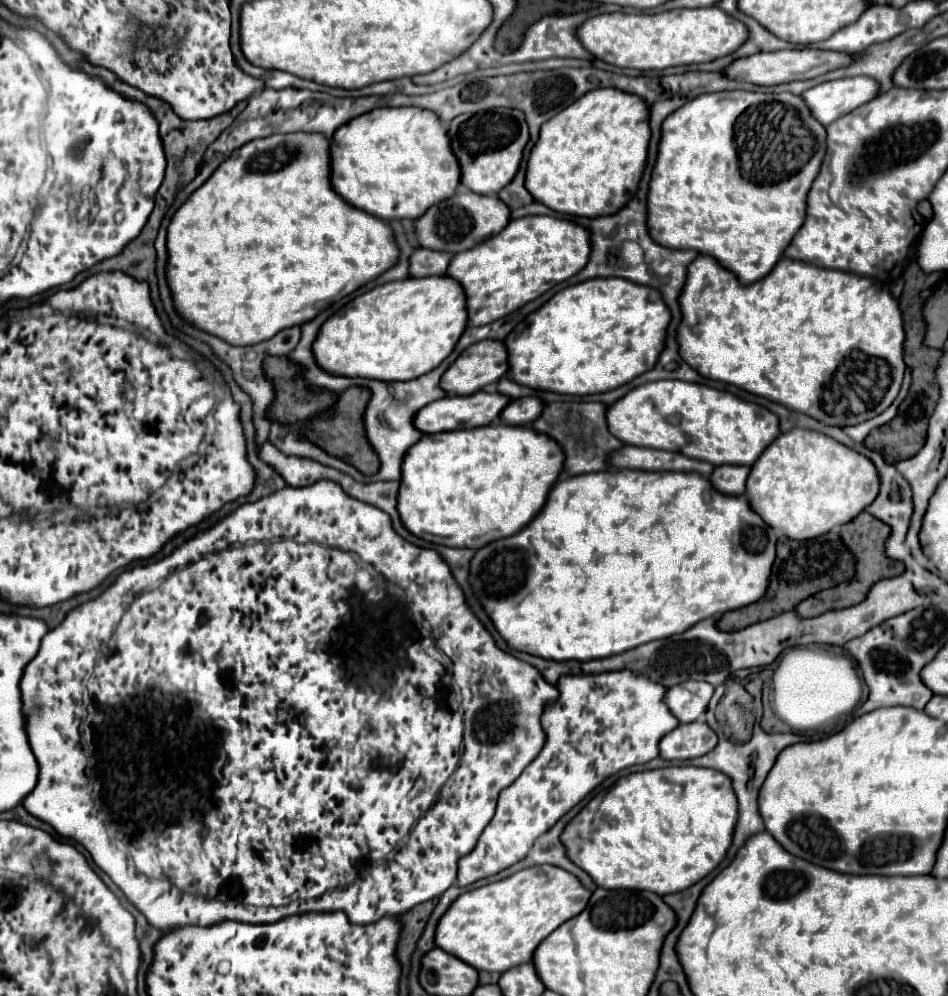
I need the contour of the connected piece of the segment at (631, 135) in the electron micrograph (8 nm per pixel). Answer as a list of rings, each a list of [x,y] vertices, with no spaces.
[[[598,88],[584,94],[578,102],[542,124],[540,140],[528,160],[528,192],[560,214],[596,218],[618,212],[638,192],[646,168],[650,142],[648,116],[646,102],[636,94],[614,88]]]

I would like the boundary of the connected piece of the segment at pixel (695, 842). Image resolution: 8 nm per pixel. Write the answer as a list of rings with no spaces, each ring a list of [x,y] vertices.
[[[670,766],[628,774],[608,790],[594,796],[566,826],[562,832],[562,844],[566,846],[570,860],[586,870],[598,886],[608,890],[650,890],[664,896],[670,892],[682,892],[700,882],[724,860],[732,844],[736,822],[736,794],[726,774],[710,768]]]

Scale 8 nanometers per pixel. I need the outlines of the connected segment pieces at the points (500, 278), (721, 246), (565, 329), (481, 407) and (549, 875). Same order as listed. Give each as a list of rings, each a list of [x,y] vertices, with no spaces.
[[[524,216],[510,220],[510,224],[500,234],[488,238],[476,248],[456,254],[446,274],[458,280],[466,290],[468,312],[470,312],[468,326],[484,326],[516,312],[524,304],[532,302],[534,298],[554,288],[556,284],[578,274],[578,270],[586,266],[586,258],[590,258],[590,234],[586,234],[586,230],[582,230],[580,224],[554,216]]]
[[[732,90],[732,92],[714,92],[714,94],[702,94],[682,108],[678,108],[674,114],[666,118],[662,124],[662,138],[658,146],[658,160],[652,172],[650,180],[650,192],[648,192],[648,228],[656,242],[660,242],[666,248],[684,248],[684,250],[698,250],[700,254],[714,256],[724,268],[732,270],[742,284],[752,284],[760,278],[764,278],[776,262],[782,258],[786,246],[794,238],[794,234],[800,230],[806,218],[806,196],[814,182],[814,178],[820,172],[822,160],[826,154],[826,128],[812,116],[810,108],[802,100],[802,96],[790,94],[790,92],[746,92],[746,90]]]
[[[594,278],[568,286],[508,334],[510,376],[530,388],[572,396],[614,390],[656,366],[670,318],[662,294],[650,286],[624,278]]]
[[[474,392],[470,396],[446,396],[440,398],[428,406],[424,406],[418,414],[416,414],[416,428],[432,434],[432,432],[448,432],[448,430],[458,430],[458,428],[476,428],[476,426],[486,426],[492,420],[496,420],[500,416],[500,412],[504,410],[504,406],[508,406],[510,398],[504,394],[488,394],[488,392]]]
[[[550,864],[524,868],[500,882],[464,892],[438,922],[434,942],[476,970],[506,972],[530,962],[538,944],[560,924],[580,914],[590,896],[592,892],[564,868]]]

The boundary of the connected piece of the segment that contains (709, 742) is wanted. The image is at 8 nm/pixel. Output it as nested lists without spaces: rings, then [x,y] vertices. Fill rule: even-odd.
[[[706,722],[680,724],[676,730],[660,740],[660,758],[664,760],[690,760],[704,756],[716,746],[716,732]]]

